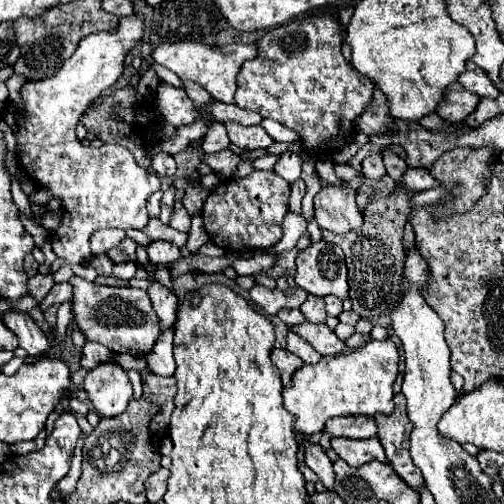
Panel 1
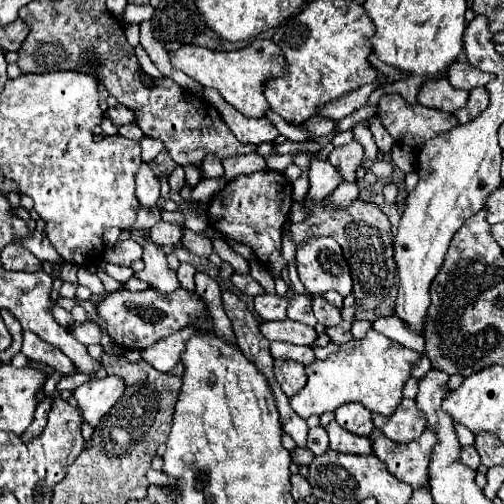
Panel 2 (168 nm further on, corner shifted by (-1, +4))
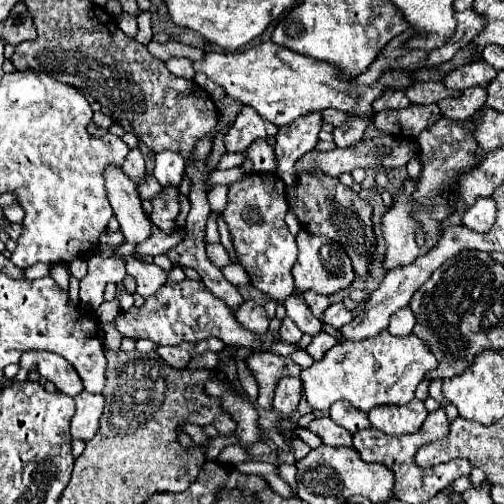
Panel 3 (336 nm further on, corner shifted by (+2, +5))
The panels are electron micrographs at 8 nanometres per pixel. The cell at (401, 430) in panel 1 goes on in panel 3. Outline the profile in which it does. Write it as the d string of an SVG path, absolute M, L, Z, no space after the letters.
M414 399L408 405L382 405L382 407L374 407L368 413L370 425L378 431L384 431L388 435L408 435L408 433L416 433L424 419L428 417L428 411L424 407L422 401Z

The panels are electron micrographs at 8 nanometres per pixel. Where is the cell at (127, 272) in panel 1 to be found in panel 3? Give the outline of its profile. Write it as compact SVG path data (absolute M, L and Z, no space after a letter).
M92 255L88 259L88 273L80 279L80 303L94 311L102 303L102 293L108 283L120 283L126 275L126 261L120 255L102 259Z

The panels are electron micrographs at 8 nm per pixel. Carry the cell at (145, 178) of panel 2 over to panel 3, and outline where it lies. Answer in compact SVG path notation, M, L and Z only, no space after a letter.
M130 149L130 153L126 155L126 159L122 163L122 171L126 171L126 175L130 179L134 179L134 183L140 183L140 179L146 175L144 173L144 157L142 157L140 149Z

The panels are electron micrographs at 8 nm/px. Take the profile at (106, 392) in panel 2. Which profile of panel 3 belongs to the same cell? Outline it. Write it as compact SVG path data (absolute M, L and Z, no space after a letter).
M82 391L82 395L74 397L76 401L76 413L70 421L70 435L72 439L90 441L98 433L98 419L104 409L102 395L90 395L88 391Z

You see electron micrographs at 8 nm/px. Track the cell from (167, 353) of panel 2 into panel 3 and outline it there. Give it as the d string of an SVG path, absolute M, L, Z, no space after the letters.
M204 339L204 341L198 341L198 343L180 343L180 345L170 345L170 347L158 347L158 355L172 367L176 369L186 369L188 363L206 353L206 351L222 351L226 345L220 341L220 339Z

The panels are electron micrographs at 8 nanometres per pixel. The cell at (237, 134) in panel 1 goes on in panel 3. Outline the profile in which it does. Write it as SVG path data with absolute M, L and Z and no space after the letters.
M244 107L234 121L234 129L230 129L224 137L226 153L240 153L250 147L256 139L266 139L270 135L276 135L278 127L266 119L262 119L252 107Z

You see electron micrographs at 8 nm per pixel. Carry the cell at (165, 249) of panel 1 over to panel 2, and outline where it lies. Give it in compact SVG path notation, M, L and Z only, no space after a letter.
M157 222L151 228L151 240L157 246L175 246L181 240L181 228L175 224L167 224L167 222Z

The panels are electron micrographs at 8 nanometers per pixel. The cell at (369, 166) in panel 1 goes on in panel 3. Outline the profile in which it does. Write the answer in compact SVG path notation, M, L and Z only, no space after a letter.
M324 109L322 111L322 117L324 117L324 123L330 123L330 125L338 125L346 119L346 113L344 111L338 111L338 109Z

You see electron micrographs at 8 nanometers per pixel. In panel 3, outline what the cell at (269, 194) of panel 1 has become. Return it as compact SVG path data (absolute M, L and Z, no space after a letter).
M250 173L242 181L230 185L228 205L222 211L222 219L228 225L234 251L238 255L238 263L250 275L250 283L262 293L280 301L290 297L296 289L290 271L296 263L298 249L294 235L288 231L288 225L284 223L286 213L286 185L282 183L282 179L278 179L276 173Z

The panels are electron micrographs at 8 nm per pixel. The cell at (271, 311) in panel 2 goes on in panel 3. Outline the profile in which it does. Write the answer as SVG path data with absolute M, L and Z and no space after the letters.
M244 301L244 303L234 311L234 315L236 315L238 323L240 323L244 329L252 331L252 333L266 333L266 331L268 331L270 319L268 319L264 307L262 307L262 305L256 305L254 301Z

